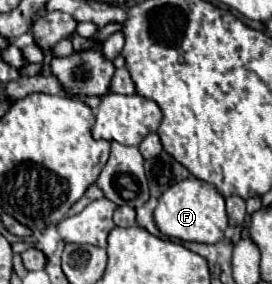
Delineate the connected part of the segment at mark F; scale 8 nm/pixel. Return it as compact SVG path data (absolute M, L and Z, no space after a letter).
M187 178L183 182L177 182L175 186L167 188L159 204L155 208L155 224L161 230L163 236L179 238L185 242L201 242L201 244L215 244L225 238L225 230L229 226L229 218L225 212L225 200L217 192L215 186L199 180L199 178Z

